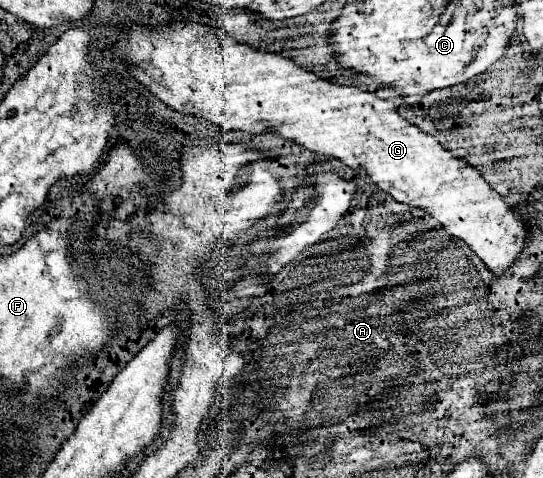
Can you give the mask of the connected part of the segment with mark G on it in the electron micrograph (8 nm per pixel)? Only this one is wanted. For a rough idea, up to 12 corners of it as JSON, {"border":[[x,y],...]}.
{"border":[[199,23],[105,57],[179,113],[335,157],[497,275],[527,231],[391,101]]}

